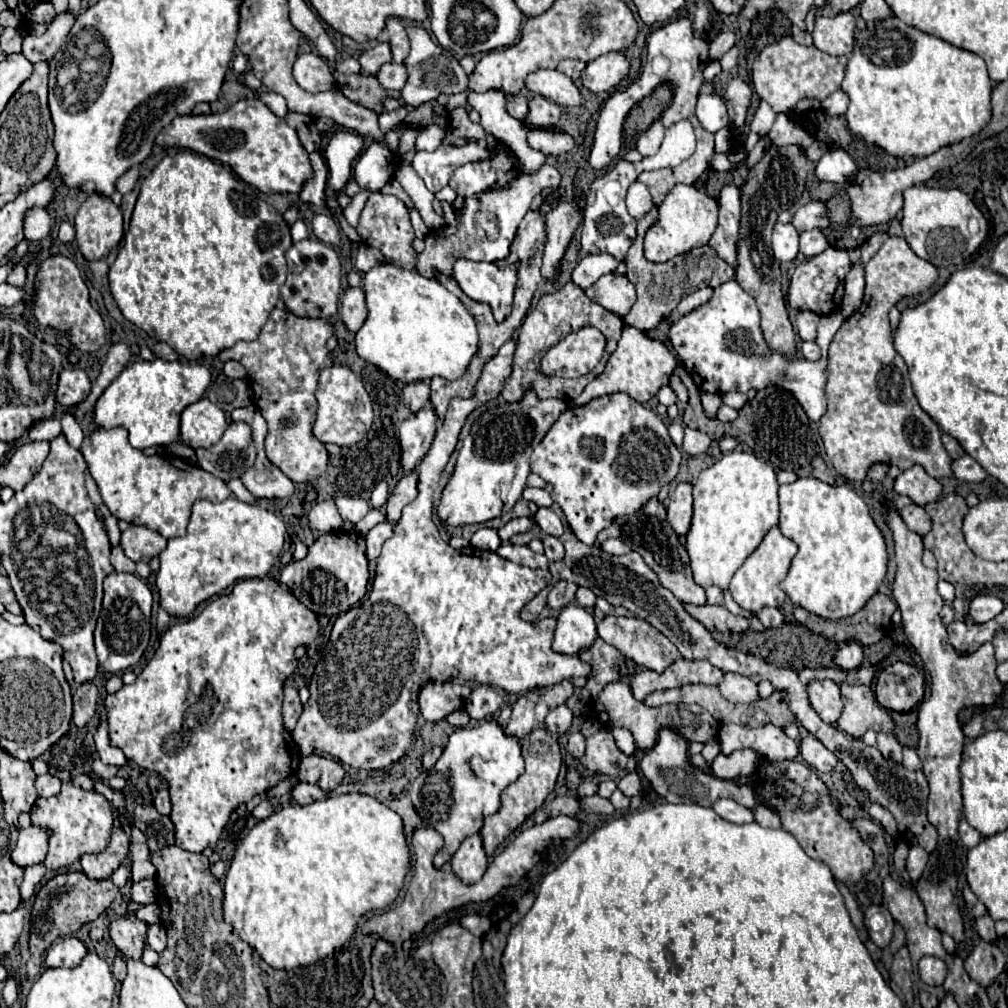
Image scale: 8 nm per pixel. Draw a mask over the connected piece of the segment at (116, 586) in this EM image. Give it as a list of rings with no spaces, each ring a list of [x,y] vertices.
[[[112,572],[104,580],[104,606],[94,630],[96,656],[104,672],[120,674],[140,662],[150,640],[150,614],[152,614],[152,592],[148,590],[146,582],[140,576]]]

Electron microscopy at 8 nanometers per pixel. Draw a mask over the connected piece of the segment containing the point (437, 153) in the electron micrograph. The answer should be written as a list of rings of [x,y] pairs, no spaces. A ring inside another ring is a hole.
[[[468,140],[464,146],[454,148],[450,144],[440,144],[434,152],[416,152],[412,168],[424,180],[430,192],[438,192],[448,184],[452,170],[464,162],[474,162],[476,158],[488,158],[488,144]]]

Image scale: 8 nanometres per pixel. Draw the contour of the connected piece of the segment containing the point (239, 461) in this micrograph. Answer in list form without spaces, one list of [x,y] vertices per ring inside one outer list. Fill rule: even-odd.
[[[232,422],[218,444],[196,450],[196,456],[202,470],[222,478],[224,482],[240,478],[256,458],[250,426]]]

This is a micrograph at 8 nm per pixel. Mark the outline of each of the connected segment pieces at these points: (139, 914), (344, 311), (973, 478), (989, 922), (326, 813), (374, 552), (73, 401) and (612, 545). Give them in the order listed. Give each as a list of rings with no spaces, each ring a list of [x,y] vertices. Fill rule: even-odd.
[[[148,904],[148,906],[142,906],[140,910],[136,910],[136,918],[146,922],[146,924],[152,924],[152,922],[160,922],[160,908],[156,904]]]
[[[348,286],[342,296],[342,306],[340,306],[340,318],[344,320],[346,328],[350,332],[358,332],[366,320],[366,314],[368,314],[368,308],[364,300],[364,290],[360,286],[358,288]]]
[[[968,454],[956,458],[952,462],[952,470],[954,470],[954,478],[964,480],[964,482],[982,482],[988,476],[986,470]]]
[[[984,914],[984,916],[980,916],[980,918],[976,920],[976,930],[978,930],[980,938],[986,940],[986,942],[992,942],[992,940],[996,938],[996,932],[994,932],[994,920],[992,920],[988,914]]]
[[[342,794],[342,796],[326,798],[320,802],[312,802],[308,806],[286,806],[280,812],[274,812],[270,818],[260,820],[237,845],[232,864],[226,872],[222,918],[238,932],[238,936],[268,966],[272,966],[276,970],[292,970],[298,966],[308,966],[308,964],[314,964],[314,962],[341,950],[344,944],[352,938],[358,918],[364,916],[368,910],[378,910],[378,908],[386,908],[388,904],[392,904],[396,900],[398,892],[402,890],[408,866],[410,866],[410,854],[408,854],[406,840],[402,834],[402,818],[396,812],[392,812],[388,806],[384,806],[382,802],[378,802],[370,796]]]
[[[380,522],[376,524],[368,534],[366,534],[366,556],[370,562],[370,570],[374,572],[376,568],[376,558],[380,556],[382,544],[392,536],[392,524],[390,522]]]
[[[64,368],[56,390],[56,400],[64,406],[76,406],[90,394],[90,378],[80,368]]]
[[[616,538],[606,540],[606,542],[602,544],[602,550],[606,550],[608,554],[616,554],[616,556],[630,552],[630,548],[628,548],[628,546],[626,546],[622,540],[616,540]]]

